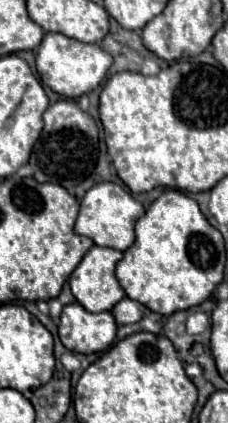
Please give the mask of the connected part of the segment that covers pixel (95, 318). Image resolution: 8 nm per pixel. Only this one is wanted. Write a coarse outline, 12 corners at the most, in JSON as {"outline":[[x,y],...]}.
{"outline":[[70,303],[58,337],[74,353],[102,353],[114,343],[108,311]]}

